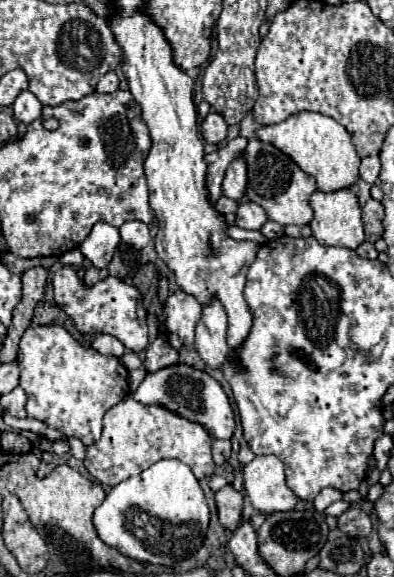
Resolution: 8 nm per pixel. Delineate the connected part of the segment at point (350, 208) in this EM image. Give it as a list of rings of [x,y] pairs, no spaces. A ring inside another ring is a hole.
[[[341,189],[341,191],[331,191],[331,193],[323,193],[323,191],[315,191],[309,199],[315,217],[309,223],[313,229],[313,237],[321,243],[321,245],[333,245],[333,247],[347,247],[347,249],[357,249],[363,241],[363,221],[361,221],[361,207],[357,203],[357,197],[351,189]]]

